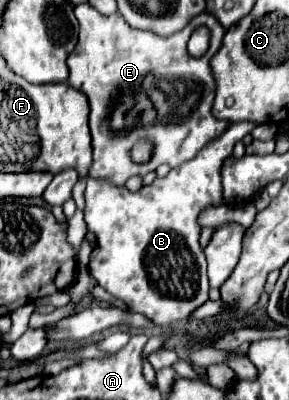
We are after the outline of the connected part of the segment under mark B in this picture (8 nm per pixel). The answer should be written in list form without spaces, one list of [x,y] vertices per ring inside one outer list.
[[[232,123],[192,161],[170,169],[166,177],[156,177],[138,191],[88,177],[84,219],[88,229],[96,233],[96,247],[88,267],[100,287],[126,301],[130,311],[146,315],[156,325],[188,319],[192,309],[208,301],[210,285],[206,257],[198,241],[198,213],[208,205],[222,205],[220,167],[232,155],[234,143],[254,127],[256,123]]]

